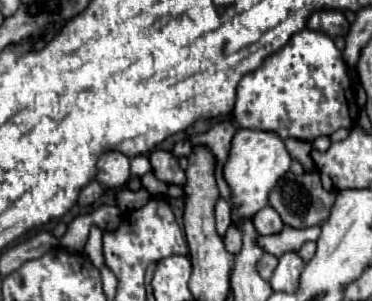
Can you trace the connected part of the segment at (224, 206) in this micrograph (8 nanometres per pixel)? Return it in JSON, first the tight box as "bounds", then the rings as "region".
{"bounds":[215,198,231,236],"region":[[[219,198],[215,204],[215,218],[217,218],[217,232],[223,236],[231,222],[231,208],[225,198]]]}

